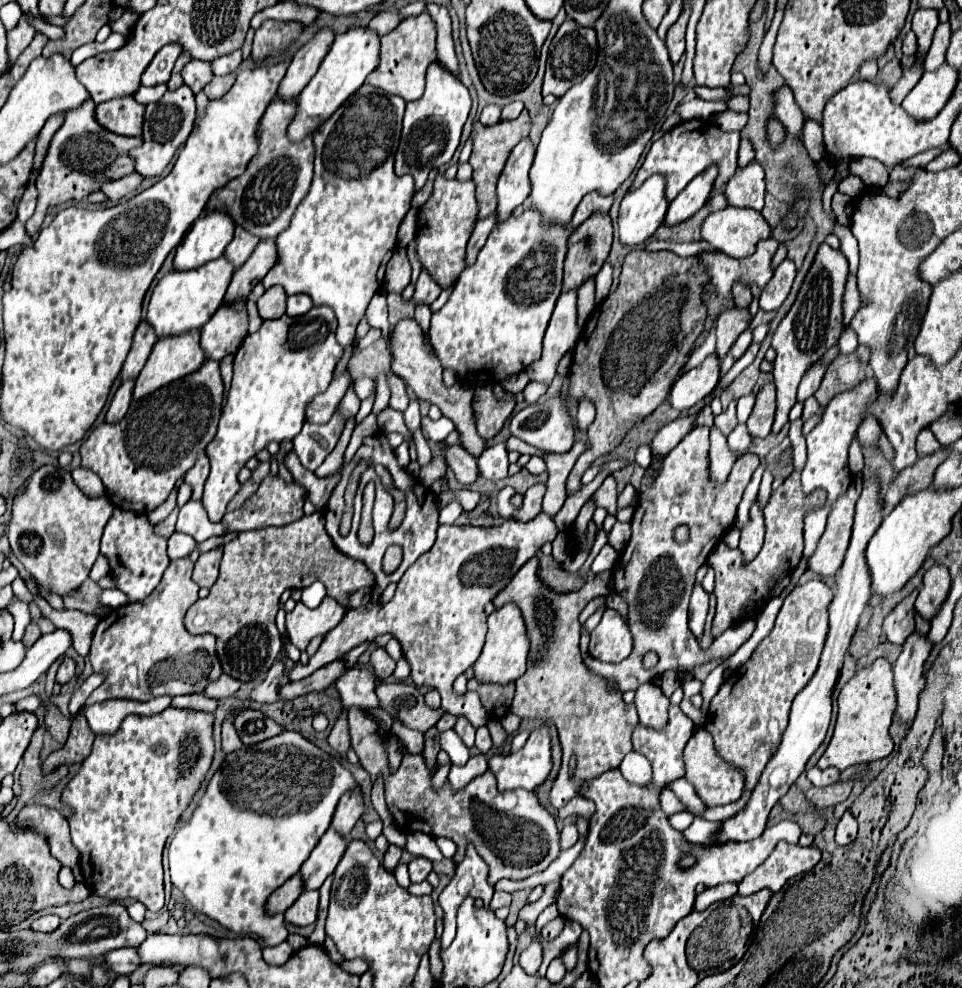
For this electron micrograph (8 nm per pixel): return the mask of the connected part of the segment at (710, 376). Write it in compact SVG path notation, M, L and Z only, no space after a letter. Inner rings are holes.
M709 354L701 366L687 370L671 388L669 402L675 410L685 412L691 406L695 406L699 400L703 400L707 394L713 392L713 388L719 382L719 358Z

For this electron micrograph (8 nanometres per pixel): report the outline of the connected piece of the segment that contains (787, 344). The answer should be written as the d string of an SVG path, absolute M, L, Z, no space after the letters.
M821 244L793 308L781 320L777 332L773 334L771 346L777 350L777 358L773 362L773 378L777 386L777 414L771 434L777 434L789 420L789 412L797 402L797 389L803 374L839 340L843 332L843 290L847 272L847 258L841 254L841 250L833 250L829 244Z

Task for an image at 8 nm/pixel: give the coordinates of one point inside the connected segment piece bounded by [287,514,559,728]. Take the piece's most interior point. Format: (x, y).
(437, 615)

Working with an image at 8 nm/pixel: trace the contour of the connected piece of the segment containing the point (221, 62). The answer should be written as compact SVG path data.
M235 50L231 54L225 54L225 56L217 58L217 60L213 60L211 68L213 68L215 76L225 76L225 74L235 72L239 64L241 64L241 50Z

